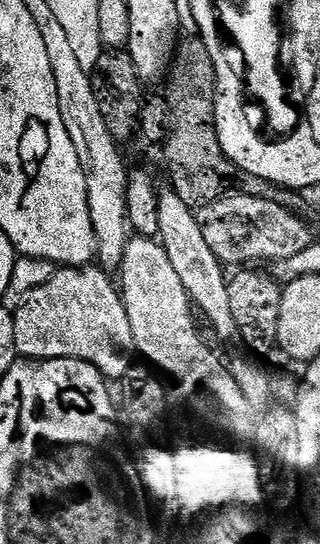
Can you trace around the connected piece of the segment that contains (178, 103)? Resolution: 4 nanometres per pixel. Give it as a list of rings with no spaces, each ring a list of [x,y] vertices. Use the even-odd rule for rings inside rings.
[[[185,35],[177,43],[172,67],[166,77],[167,84],[166,99],[172,111],[172,132],[164,141],[162,151],[168,163],[168,176],[172,179],[171,191],[176,192],[188,208],[198,210],[202,205],[228,195],[231,184],[236,180],[234,188],[237,193],[269,199],[286,208],[300,210],[304,200],[299,191],[246,174],[246,170],[237,168],[230,158],[226,158],[216,129],[216,67],[210,58],[210,50],[206,50],[206,42],[199,35]]]

